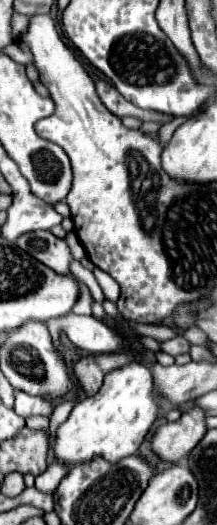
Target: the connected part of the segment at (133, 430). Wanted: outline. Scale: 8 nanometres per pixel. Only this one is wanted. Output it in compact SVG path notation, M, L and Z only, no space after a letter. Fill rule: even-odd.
M142 361L114 369L104 377L102 389L78 401L68 419L56 429L54 437L54 459L68 467L102 457L110 463L132 455L142 445L148 429L158 415L158 397L152 387L150 367Z

